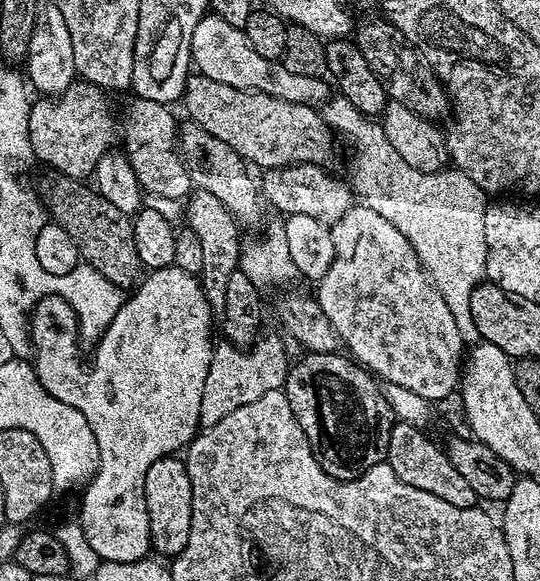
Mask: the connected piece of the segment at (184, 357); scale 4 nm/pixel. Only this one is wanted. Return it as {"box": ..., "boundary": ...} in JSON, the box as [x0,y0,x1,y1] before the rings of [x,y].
{"box":[30,265,215,563],"boundary":[[[172,265],[167,268],[148,271],[140,279],[140,284],[141,287],[130,298],[128,295],[122,301],[119,312],[115,312],[115,320],[111,320],[109,327],[97,339],[95,343],[97,351],[93,354],[93,371],[89,375],[85,375],[85,366],[81,363],[79,356],[81,337],[77,324],[77,314],[71,306],[60,295],[49,295],[37,302],[30,315],[30,343],[33,349],[34,369],[39,384],[43,384],[43,388],[48,394],[55,396],[55,400],[63,400],[63,404],[67,404],[76,410],[81,410],[83,416],[87,416],[87,424],[91,424],[91,432],[95,432],[95,444],[99,444],[99,464],[97,465],[97,473],[88,479],[87,485],[89,487],[86,488],[85,495],[81,498],[81,518],[79,517],[79,522],[84,527],[83,533],[86,540],[95,547],[98,555],[102,559],[115,563],[138,562],[141,558],[148,557],[152,549],[150,544],[150,517],[147,516],[145,494],[146,474],[156,460],[170,457],[188,447],[189,443],[193,441],[198,433],[201,411],[204,409],[204,402],[202,400],[203,384],[206,383],[207,372],[210,370],[211,356],[213,355],[213,347],[215,345],[215,337],[213,338],[213,330],[215,334],[215,315],[212,308],[207,304],[207,296],[203,292],[201,279],[198,275],[188,274],[182,268]]]}

